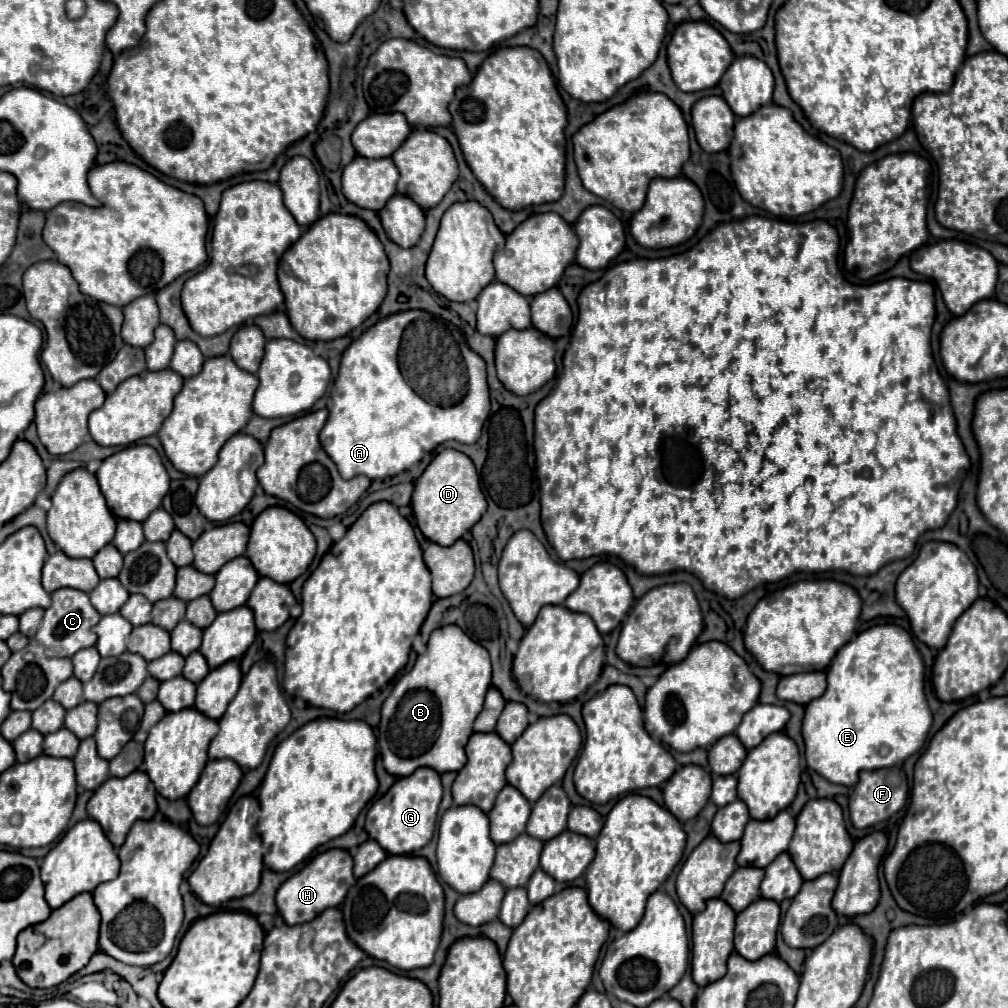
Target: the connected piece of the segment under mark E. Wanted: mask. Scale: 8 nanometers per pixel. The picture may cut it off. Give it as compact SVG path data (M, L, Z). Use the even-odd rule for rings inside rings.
M880 624L860 632L854 640L838 650L828 674L824 696L806 706L802 736L806 744L806 762L812 770L832 784L854 786L860 770L878 770L900 766L908 756L916 754L932 726L932 712L924 696L924 664L910 634L894 624Z

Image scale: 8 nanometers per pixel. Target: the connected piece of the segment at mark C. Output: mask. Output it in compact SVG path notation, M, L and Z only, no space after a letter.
M60 588L52 594L52 604L42 618L42 624L36 632L36 640L44 646L48 658L72 658L78 650L96 644L98 636L94 632L94 626L98 624L98 620L100 616L98 612L94 612L94 606L90 604L86 592L74 588Z

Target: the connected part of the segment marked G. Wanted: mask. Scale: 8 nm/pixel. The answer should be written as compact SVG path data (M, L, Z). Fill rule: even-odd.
M418 768L408 778L398 778L392 788L376 800L366 814L366 832L388 854L412 854L426 846L434 834L438 806L442 800L442 784L432 768Z

